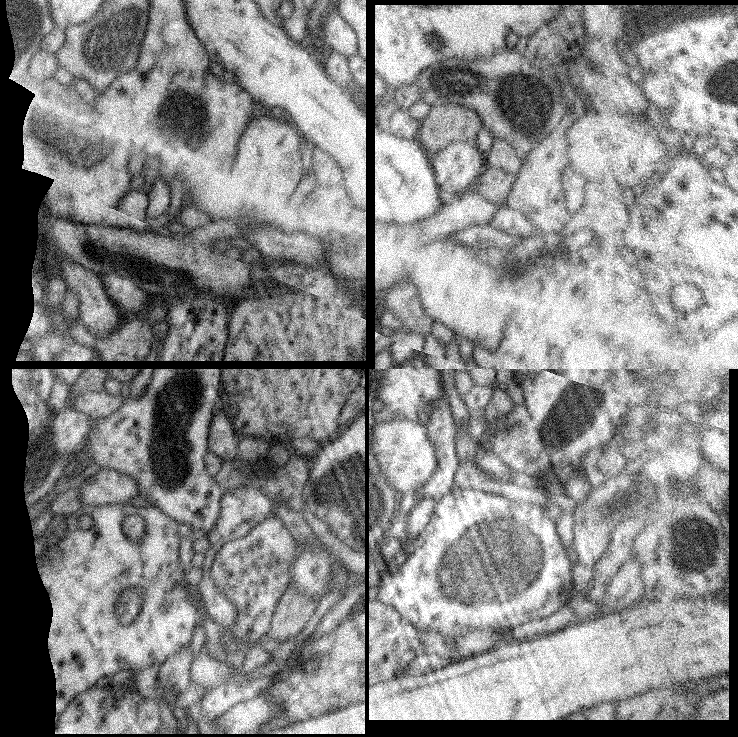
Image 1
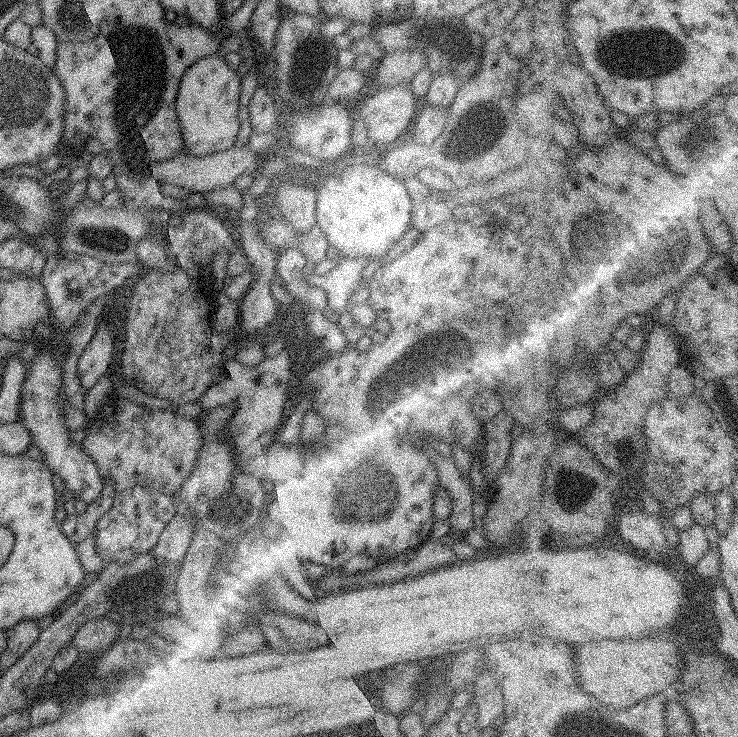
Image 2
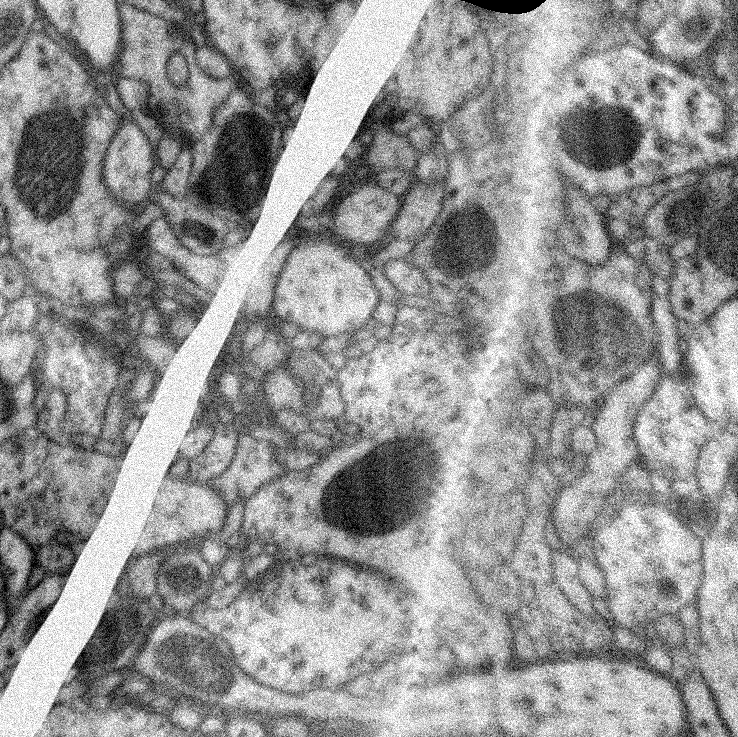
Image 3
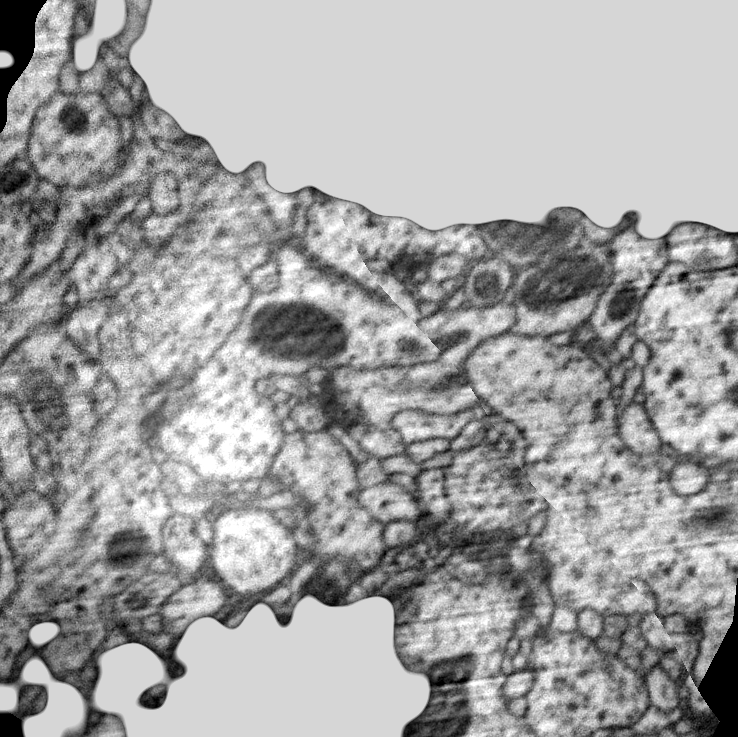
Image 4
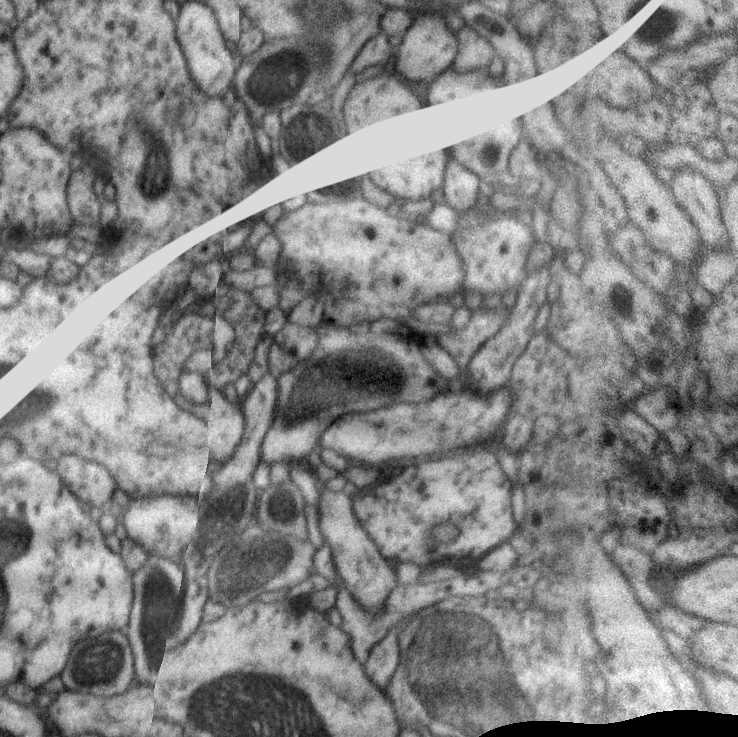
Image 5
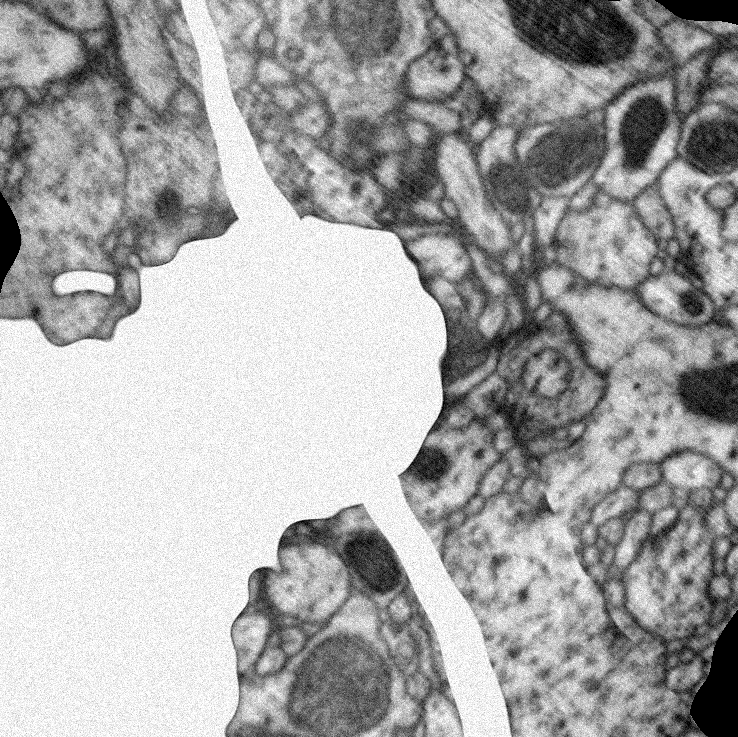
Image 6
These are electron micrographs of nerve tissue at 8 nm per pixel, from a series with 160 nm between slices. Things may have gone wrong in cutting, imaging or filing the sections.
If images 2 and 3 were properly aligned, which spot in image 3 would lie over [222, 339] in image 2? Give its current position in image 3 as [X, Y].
[190, 440]

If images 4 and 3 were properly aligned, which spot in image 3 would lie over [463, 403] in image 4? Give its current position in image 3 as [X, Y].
[190, 495]

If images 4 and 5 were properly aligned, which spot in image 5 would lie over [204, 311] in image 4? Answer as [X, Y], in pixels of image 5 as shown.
[565, 373]

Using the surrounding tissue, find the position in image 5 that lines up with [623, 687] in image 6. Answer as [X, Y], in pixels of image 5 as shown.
[65, 103]

